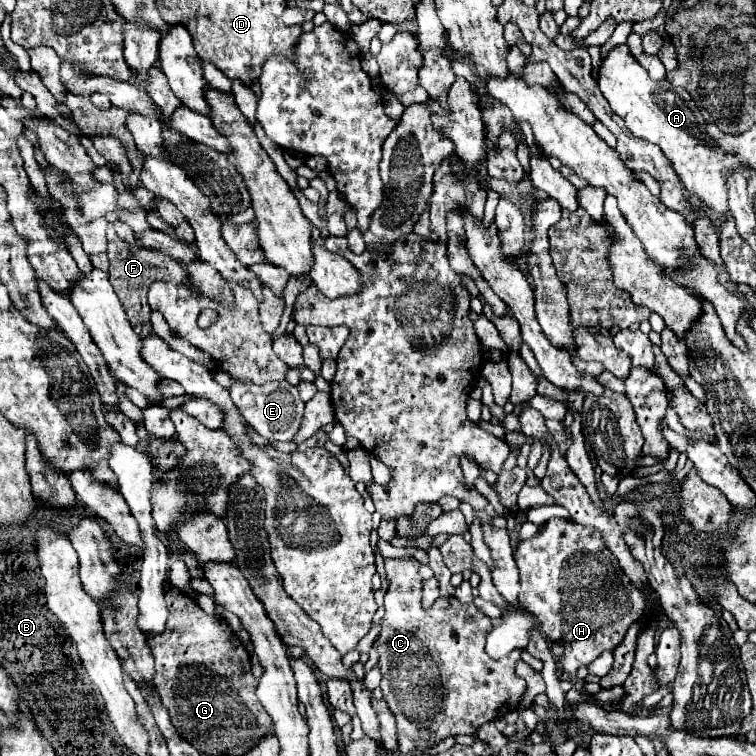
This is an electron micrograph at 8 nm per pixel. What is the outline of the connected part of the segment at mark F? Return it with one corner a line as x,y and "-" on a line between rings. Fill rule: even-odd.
112,228
108,230
106,236
108,236
108,258
110,258
110,276
112,276
110,282
114,286
114,292
118,294
134,332
138,336
148,336
148,334
152,334
150,332
152,330
150,320
148,320
150,318
150,306
146,300
148,286
154,280
190,284
188,274
180,268
180,264
176,260
166,258
166,254
158,254
158,250
146,250
144,246
138,246
138,244
126,244
124,240
120,240
116,236
116,232

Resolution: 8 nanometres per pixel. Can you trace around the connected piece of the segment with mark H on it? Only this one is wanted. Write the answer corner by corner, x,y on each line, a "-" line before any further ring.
550,518
540,534
520,542
516,566
520,570
518,602
538,618
540,630
552,642
564,646
558,662
568,676
590,666
604,650
614,650
630,624
644,614
644,594
632,582
622,582
622,570
616,570
602,534
572,518

